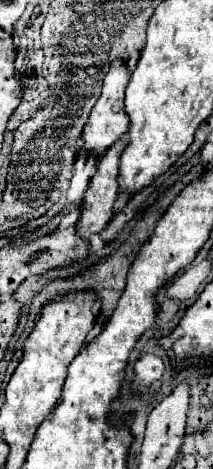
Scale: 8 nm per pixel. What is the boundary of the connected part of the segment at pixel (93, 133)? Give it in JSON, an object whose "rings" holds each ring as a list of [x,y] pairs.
{"rings":[[[119,60],[119,62],[113,62],[109,66],[109,72],[105,76],[105,82],[103,82],[103,92],[97,100],[97,104],[93,106],[91,114],[89,114],[89,120],[83,128],[83,142],[81,142],[81,150],[85,154],[93,154],[95,158],[101,158],[111,144],[115,144],[129,128],[129,118],[123,110],[123,96],[125,96],[125,86],[129,82],[129,72],[127,72],[127,66]]]}

